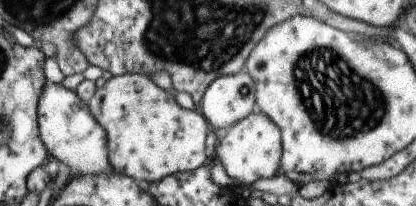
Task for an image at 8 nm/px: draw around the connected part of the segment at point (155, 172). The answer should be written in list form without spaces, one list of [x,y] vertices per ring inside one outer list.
[[[138,73],[112,76],[102,88],[98,88],[89,100],[89,107],[105,129],[109,140],[109,157],[116,172],[134,177],[140,184],[160,182],[170,175],[196,171],[212,163],[207,155],[207,136],[210,124],[200,110],[184,109],[170,94],[156,86],[146,75]]]

